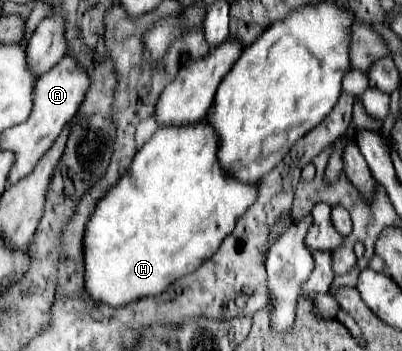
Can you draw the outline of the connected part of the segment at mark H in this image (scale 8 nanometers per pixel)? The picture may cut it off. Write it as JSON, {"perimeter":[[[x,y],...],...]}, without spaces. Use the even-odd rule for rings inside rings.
{"perimeter":[[[206,119],[192,123],[192,125],[180,125],[180,127],[160,127],[146,143],[144,147],[136,153],[130,169],[122,175],[122,179],[118,181],[118,185],[114,185],[106,197],[98,203],[96,213],[92,215],[92,219],[86,225],[86,235],[84,235],[84,261],[86,261],[86,291],[88,295],[92,295],[98,301],[110,303],[112,307],[120,307],[120,303],[128,303],[134,299],[142,299],[142,297],[150,297],[150,295],[160,295],[162,291],[166,291],[166,287],[170,283],[174,283],[176,279],[192,273],[194,269],[198,269],[206,259],[210,259],[220,243],[234,231],[236,221],[248,211],[248,207],[256,201],[258,195],[258,187],[256,183],[242,183],[236,177],[230,177],[218,161],[218,135],[214,133],[214,127],[210,123],[206,123]]]}

